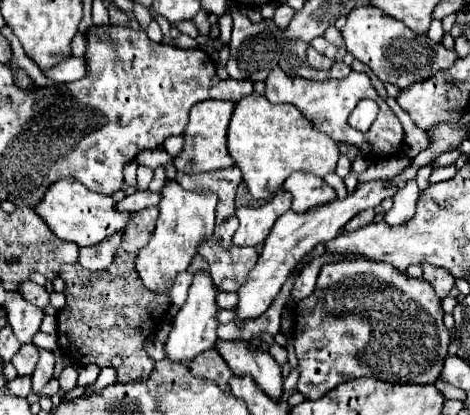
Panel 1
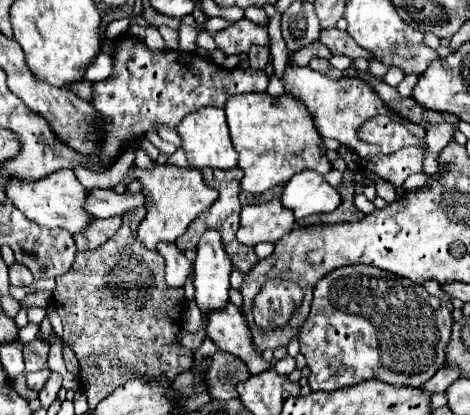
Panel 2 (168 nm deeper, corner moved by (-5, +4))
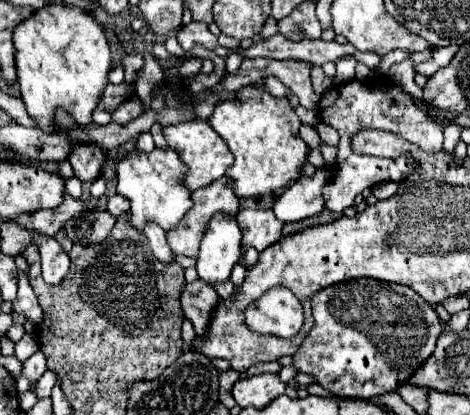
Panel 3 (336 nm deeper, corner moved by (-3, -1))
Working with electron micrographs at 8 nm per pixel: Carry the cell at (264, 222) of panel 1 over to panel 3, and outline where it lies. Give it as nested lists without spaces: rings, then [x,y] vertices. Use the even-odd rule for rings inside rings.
[[[240,210],[238,222],[242,228],[242,246],[262,252],[282,238],[282,222],[274,218],[272,210]]]

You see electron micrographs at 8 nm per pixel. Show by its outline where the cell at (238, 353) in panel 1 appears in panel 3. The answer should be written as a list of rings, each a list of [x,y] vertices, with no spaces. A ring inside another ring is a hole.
[[[194,280],[184,286],[182,296],[182,312],[192,322],[194,330],[202,336],[210,324],[210,312],[218,304],[218,294],[210,284],[202,284],[202,280]]]

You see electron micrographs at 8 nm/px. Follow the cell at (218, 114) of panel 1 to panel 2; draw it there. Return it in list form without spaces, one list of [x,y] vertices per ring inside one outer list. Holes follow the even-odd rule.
[[[202,107],[194,111],[178,125],[178,135],[182,137],[182,149],[186,151],[188,165],[194,169],[216,167],[216,169],[232,169],[238,165],[238,153],[232,147],[226,113],[220,107]]]

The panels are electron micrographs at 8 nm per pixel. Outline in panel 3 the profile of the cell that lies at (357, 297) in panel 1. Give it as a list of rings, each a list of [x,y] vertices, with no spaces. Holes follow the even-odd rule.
[[[356,278],[320,290],[312,296],[312,314],[314,326],[294,354],[294,366],[304,374],[312,374],[320,386],[342,398],[374,398],[396,392],[396,388],[406,384],[416,368],[430,358],[436,348],[436,338],[442,332],[434,308],[412,288],[372,278]]]

